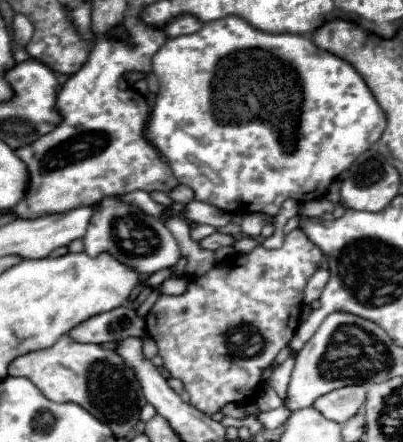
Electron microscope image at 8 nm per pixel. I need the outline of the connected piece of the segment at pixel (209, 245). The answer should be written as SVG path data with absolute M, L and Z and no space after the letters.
M215 232L215 234L207 236L205 240L201 240L199 244L201 244L201 248L207 248L207 250L219 250L219 248L225 248L225 246L233 246L235 238L231 234Z

